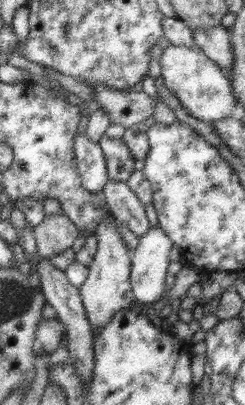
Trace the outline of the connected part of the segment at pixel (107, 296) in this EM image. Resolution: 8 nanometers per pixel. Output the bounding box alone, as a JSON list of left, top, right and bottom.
[80,211,134,333]

